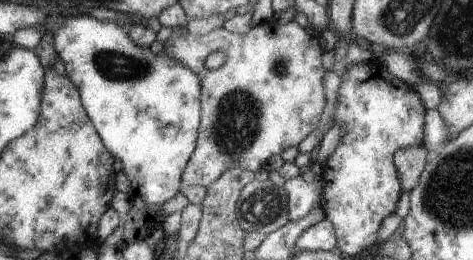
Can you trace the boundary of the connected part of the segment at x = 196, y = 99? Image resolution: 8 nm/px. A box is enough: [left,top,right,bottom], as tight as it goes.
[52,16,201,244]

